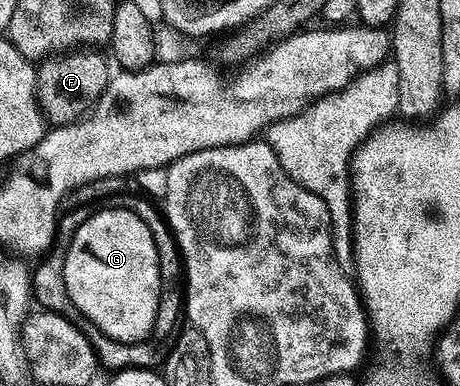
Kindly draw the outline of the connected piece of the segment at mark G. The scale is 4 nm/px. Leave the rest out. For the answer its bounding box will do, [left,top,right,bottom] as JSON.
[64,208,162,342]

